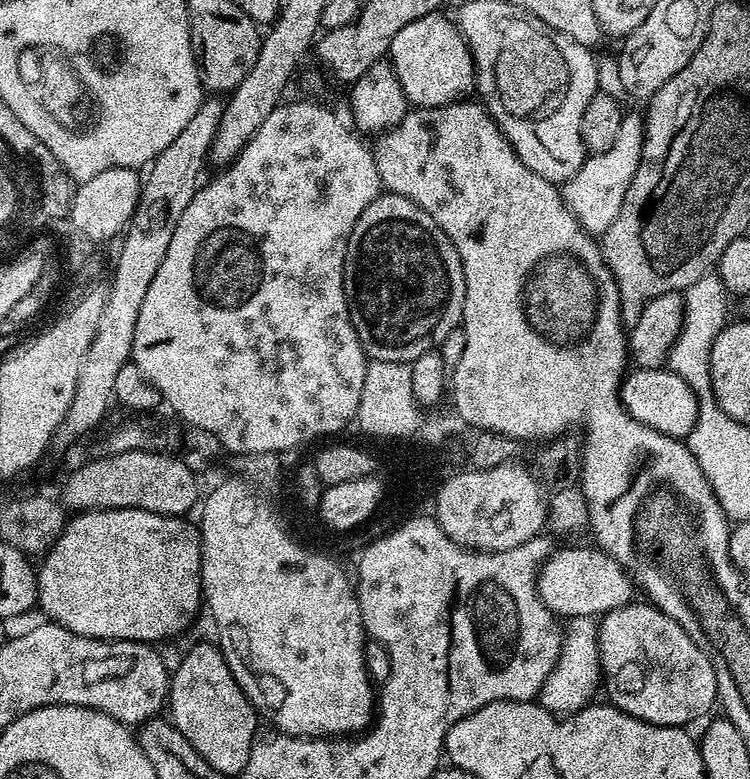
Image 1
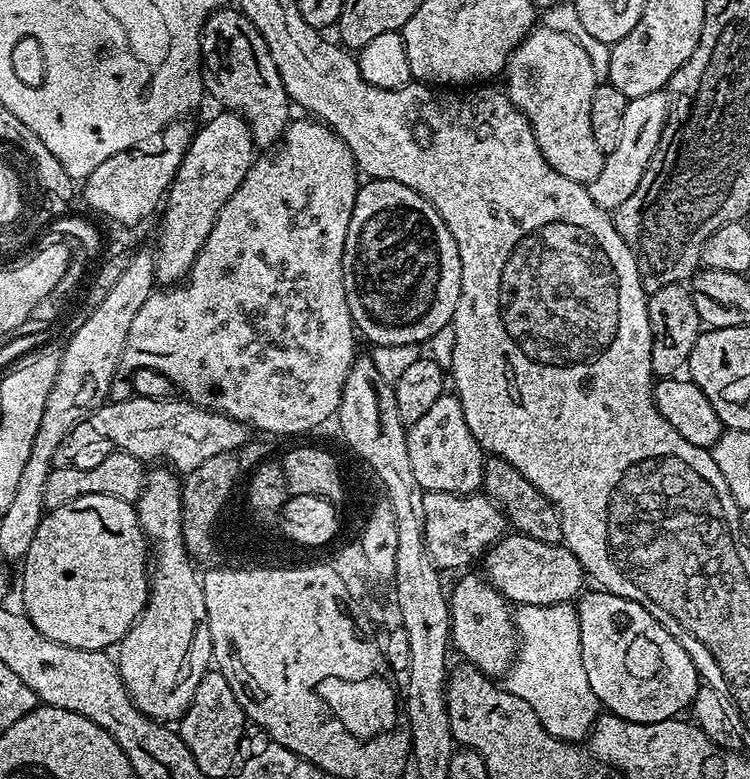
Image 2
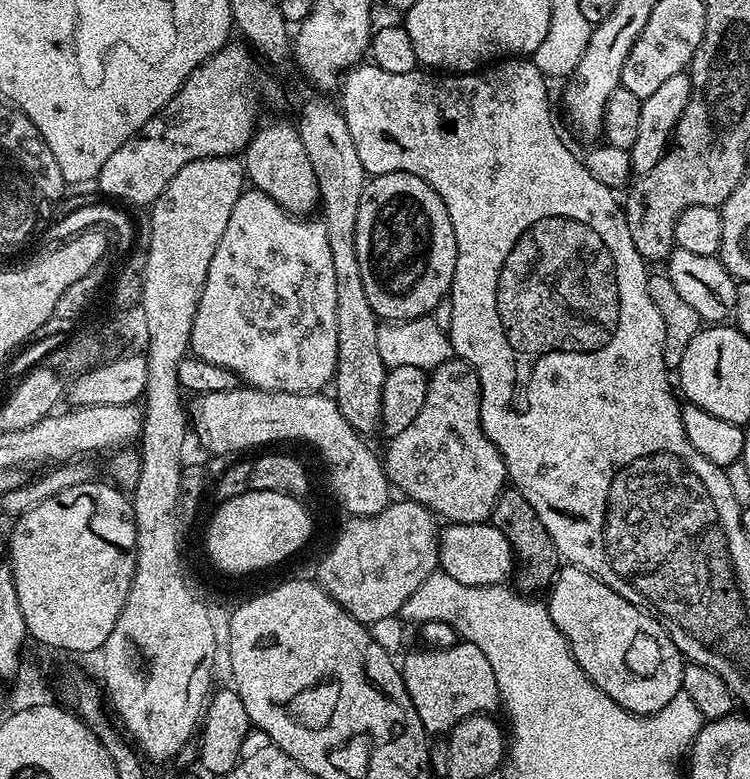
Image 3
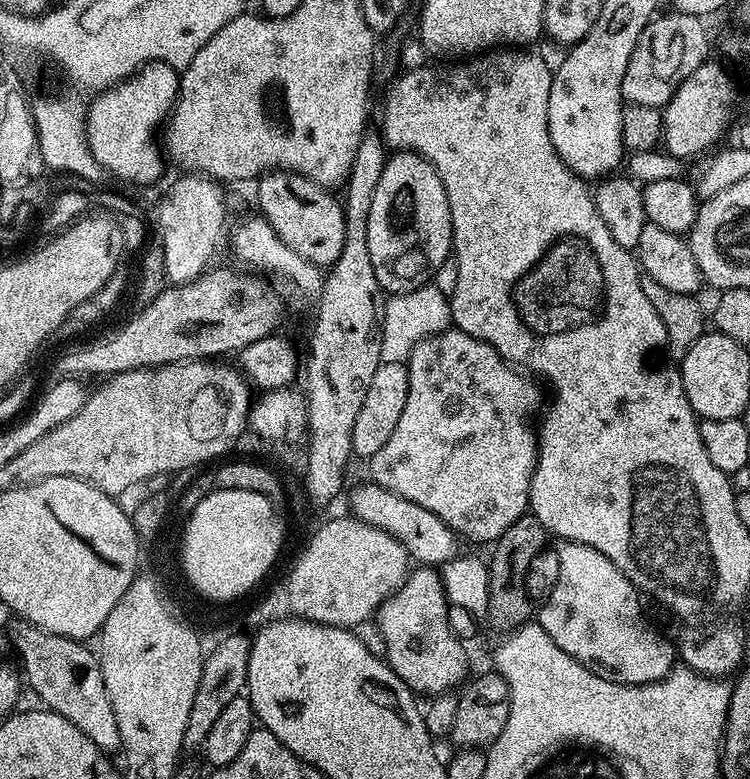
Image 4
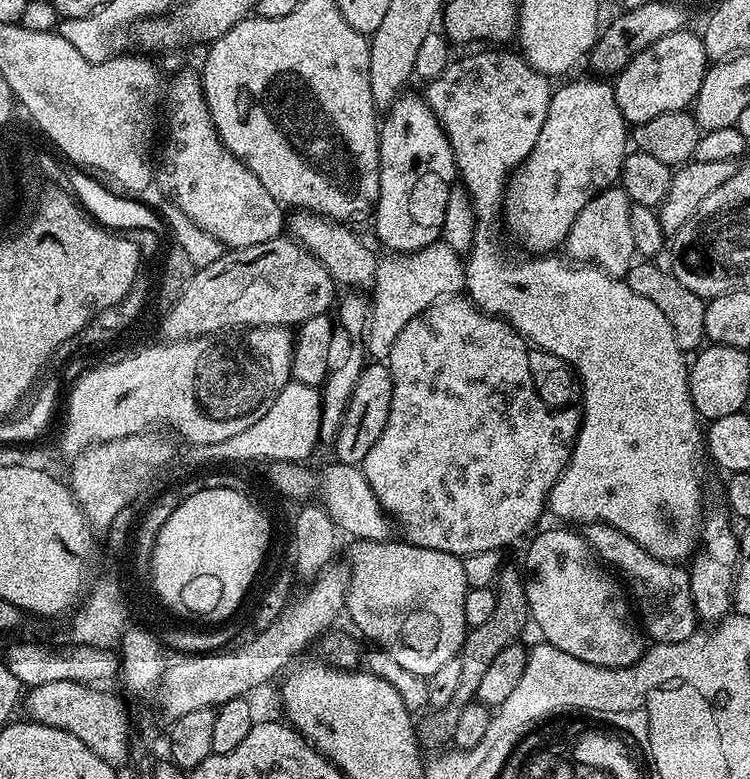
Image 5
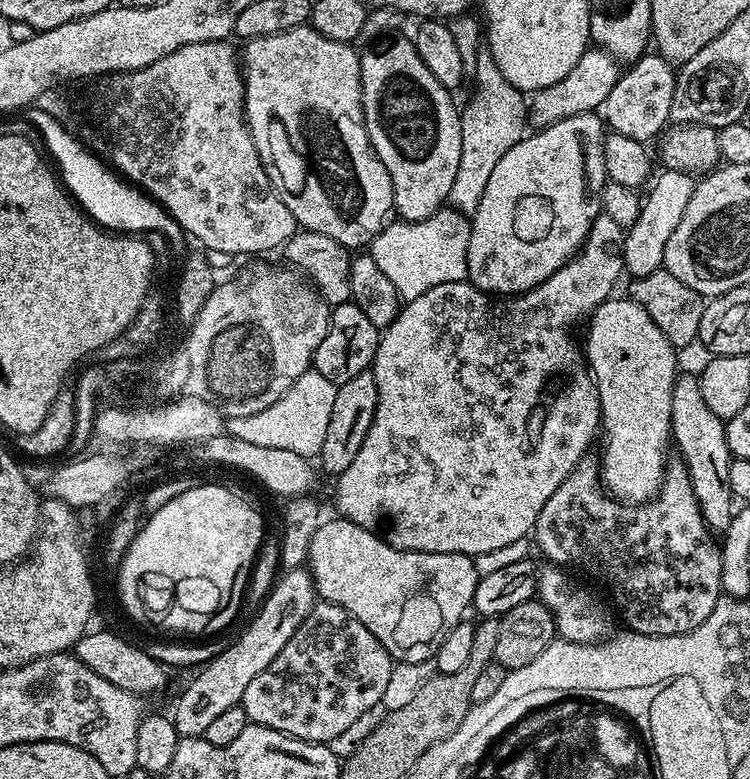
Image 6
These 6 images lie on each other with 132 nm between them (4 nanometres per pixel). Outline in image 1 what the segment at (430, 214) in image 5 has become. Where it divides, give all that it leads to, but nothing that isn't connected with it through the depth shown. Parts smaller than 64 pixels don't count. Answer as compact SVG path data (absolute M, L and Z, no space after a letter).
M378 195L362 210L346 246L344 293L360 345L374 360L411 364L422 354L439 349L447 334L461 327L464 318L466 282L458 250L426 210L401 196Z

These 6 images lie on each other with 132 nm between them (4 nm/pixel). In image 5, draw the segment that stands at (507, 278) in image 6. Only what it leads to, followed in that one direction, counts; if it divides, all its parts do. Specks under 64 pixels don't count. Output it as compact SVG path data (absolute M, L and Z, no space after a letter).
M588 76L572 80L565 88L557 87L553 91L546 122L542 122L542 134L538 134L534 150L512 173L510 183L504 189L503 227L520 236L532 254L548 254L559 249L556 247L567 241L574 218L582 214L582 206L586 206L586 202L603 188L613 187L624 169L624 157L630 148L630 128L622 110L618 110L616 89L607 79Z

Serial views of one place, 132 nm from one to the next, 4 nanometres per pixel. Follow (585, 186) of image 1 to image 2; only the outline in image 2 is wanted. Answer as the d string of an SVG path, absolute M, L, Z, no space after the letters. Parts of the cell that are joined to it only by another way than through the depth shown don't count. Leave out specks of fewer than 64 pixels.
M663 91L642 94L642 98L628 101L626 114L622 118L622 139L618 141L616 149L605 155L602 174L598 174L598 178L586 186L590 198L594 198L598 206L609 210L618 209L622 202L626 202L626 198L630 198L630 194L634 194L634 190L638 190L638 182L642 182L642 174L646 174L646 166L650 166L664 133L669 107L669 97Z

